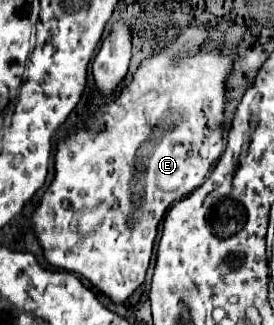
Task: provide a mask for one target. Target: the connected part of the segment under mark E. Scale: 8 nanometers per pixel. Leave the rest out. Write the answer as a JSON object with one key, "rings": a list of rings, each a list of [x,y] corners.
{"rings":[[[190,27],[184,31],[184,35],[168,49],[164,49],[162,53],[146,59],[140,69],[136,71],[134,79],[130,85],[126,85],[122,89],[122,93],[108,101],[106,105],[100,107],[100,113],[90,121],[90,125],[82,127],[78,125],[78,129],[68,135],[64,141],[58,143],[58,153],[56,153],[56,175],[52,185],[46,189],[38,209],[34,211],[32,223],[34,223],[34,231],[36,237],[44,249],[44,257],[50,265],[54,267],[62,267],[66,271],[72,273],[82,273],[92,285],[96,285],[102,293],[106,293],[114,303],[122,303],[126,301],[144,281],[148,263],[150,263],[150,255],[152,255],[152,247],[154,247],[154,235],[158,231],[158,223],[162,221],[164,213],[180,199],[184,199],[188,193],[192,193],[196,187],[200,187],[212,167],[212,163],[220,157],[220,153],[224,151],[224,141],[222,141],[222,119],[224,119],[224,81],[228,79],[230,71],[232,71],[232,59],[218,55],[216,51],[210,53],[200,53],[200,55],[190,55],[192,51],[198,51],[202,47],[202,41],[206,37],[214,37],[220,39],[218,33],[206,33],[206,27]]]}

